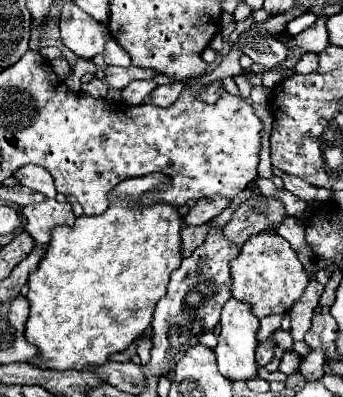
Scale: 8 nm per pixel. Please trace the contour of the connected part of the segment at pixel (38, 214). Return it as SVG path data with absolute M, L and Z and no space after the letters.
M45 199L43 203L27 205L21 209L21 213L27 219L25 231L35 239L37 245L47 245L55 227L75 223L71 203L59 203L57 199Z

